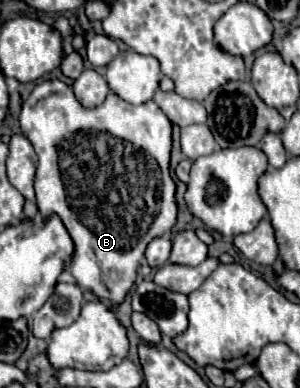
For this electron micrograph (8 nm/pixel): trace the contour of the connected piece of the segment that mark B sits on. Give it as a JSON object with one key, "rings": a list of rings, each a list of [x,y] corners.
{"rings":[[[44,80],[22,104],[20,128],[38,154],[34,182],[38,212],[44,220],[56,214],[72,236],[74,254],[68,260],[70,274],[76,278],[78,286],[86,286],[98,300],[116,308],[136,282],[146,246],[154,238],[168,234],[176,224],[176,184],[170,176],[172,122],[156,102],[150,100],[134,106],[114,92],[108,94],[102,106],[92,110],[98,112],[84,108],[64,82]]]}

